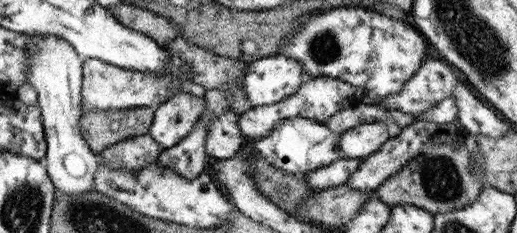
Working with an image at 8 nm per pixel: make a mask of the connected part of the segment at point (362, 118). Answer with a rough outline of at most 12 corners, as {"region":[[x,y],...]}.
{"region":[[361,103],[332,114],[324,125],[340,135],[360,124],[385,123],[402,131],[383,105]]}

